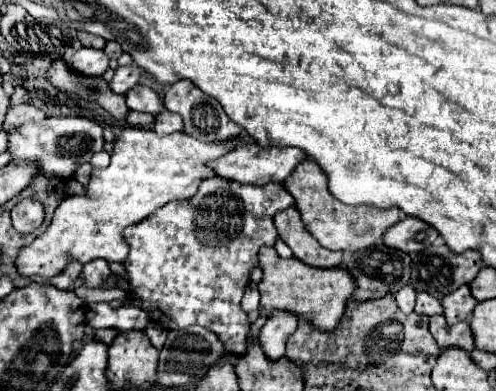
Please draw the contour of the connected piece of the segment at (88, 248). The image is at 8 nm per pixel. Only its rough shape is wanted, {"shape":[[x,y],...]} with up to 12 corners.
{"shape":[[124,129],[20,251],[26,277],[122,263],[122,231],[192,199],[242,135]]}

